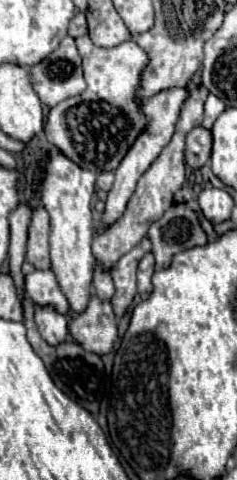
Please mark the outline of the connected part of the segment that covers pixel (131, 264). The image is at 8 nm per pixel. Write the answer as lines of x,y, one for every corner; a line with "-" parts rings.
143,237
141,243
137,247
133,247
127,255
123,255
115,267
111,269
111,277
115,283
115,295
111,299
115,315
123,317
123,313
127,311
127,307
131,305
137,289
135,289
135,273
137,273
137,265
143,259
145,253
151,253
151,241
149,237

